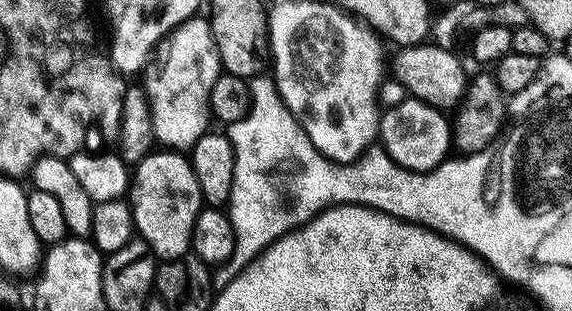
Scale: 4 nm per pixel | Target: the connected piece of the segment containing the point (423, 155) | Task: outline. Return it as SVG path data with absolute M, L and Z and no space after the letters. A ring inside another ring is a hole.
M403 97L400 103L382 112L378 142L397 165L410 171L432 171L443 164L450 152L447 150L453 147L453 127L447 118L444 112L430 107L428 103Z

